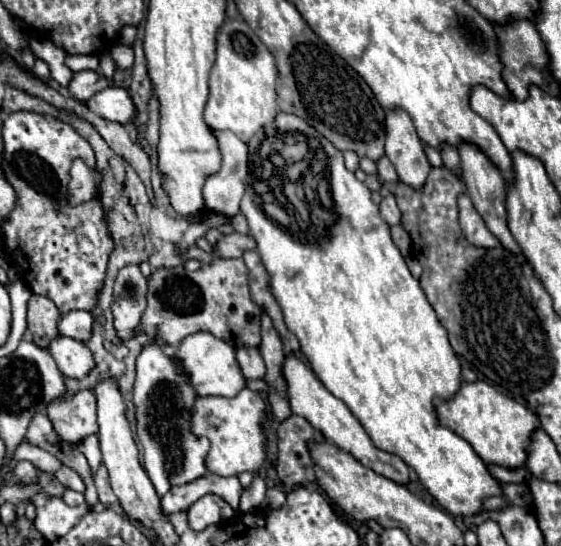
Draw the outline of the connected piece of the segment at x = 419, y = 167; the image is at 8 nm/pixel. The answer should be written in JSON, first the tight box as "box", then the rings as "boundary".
{"box":[386,109,430,189],"boundary":[[[402,109],[386,111],[386,141],[388,159],[398,171],[402,183],[420,189],[428,177],[430,163],[424,155],[422,141],[412,125],[412,119]]]}

